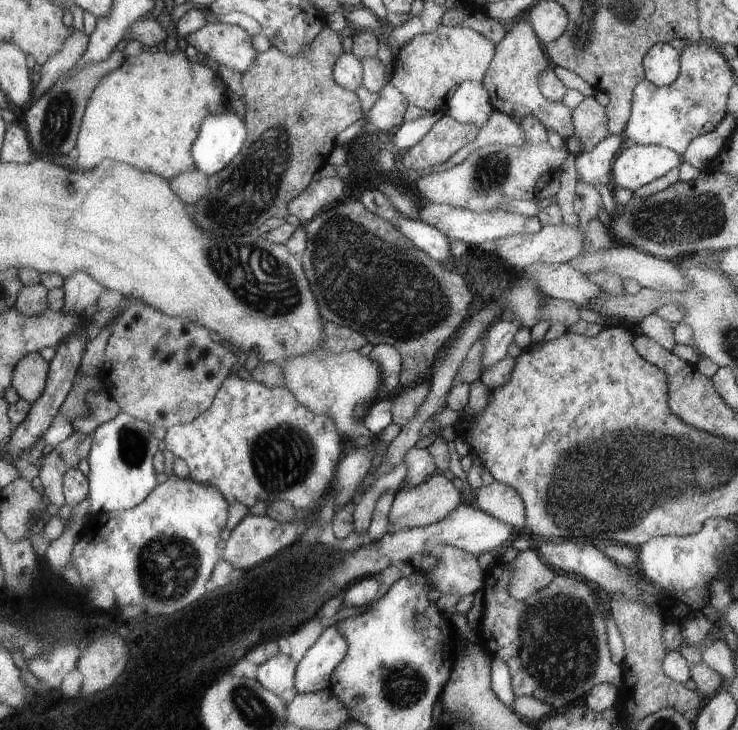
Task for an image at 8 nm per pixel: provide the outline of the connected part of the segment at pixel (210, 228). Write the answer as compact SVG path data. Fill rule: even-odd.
M323 28L323 34L319 34L319 38L315 38L307 50L303 50L303 54L289 56L287 52L269 46L267 52L259 52L255 66L241 74L241 100L245 104L245 122L249 128L247 142L243 150L235 154L235 160L231 166L227 166L227 170L207 178L207 192L195 204L197 214L193 216L201 230L223 238L251 236L257 234L257 230L271 218L285 220L285 216L289 216L287 206L291 206L291 200L297 194L307 190L311 176L325 166L325 158L333 150L335 136L361 118L361 104L355 92L341 88L333 78L333 62L339 58L339 54L343 54L341 42L343 38L339 38L337 32Z

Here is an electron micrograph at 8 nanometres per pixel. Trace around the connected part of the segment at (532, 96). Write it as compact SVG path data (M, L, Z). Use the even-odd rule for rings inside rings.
M519 16L513 22L509 22L505 30L507 32L501 38L501 42L495 44L495 56L481 80L481 84L485 86L485 90L489 94L491 108L501 114L507 114L511 118L511 122L515 122L517 126L521 124L523 116L531 114L533 118L539 120L541 128L545 128L547 134L559 134L563 140L569 140L575 134L573 120L571 120L573 110L569 110L563 104L543 98L539 92L539 86L537 86L537 78L543 72L543 68L551 66L549 58L545 56L543 46L535 38L525 16Z

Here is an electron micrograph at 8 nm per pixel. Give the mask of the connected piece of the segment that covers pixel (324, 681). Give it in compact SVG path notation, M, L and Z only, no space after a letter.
M329 624L319 636L319 640L303 654L295 672L295 692L315 694L331 686L331 674L339 668L339 662L347 658L349 644L347 636Z

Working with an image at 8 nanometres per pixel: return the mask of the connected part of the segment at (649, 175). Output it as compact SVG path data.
M625 144L621 148L621 152L615 156L613 164L611 164L611 186L613 188L625 188L631 190L633 194L639 194L639 190L647 184L651 184L653 180L661 178L663 174L667 174L671 168L679 168L681 156L677 156L675 152L661 148L661 146L635 146L635 144Z

